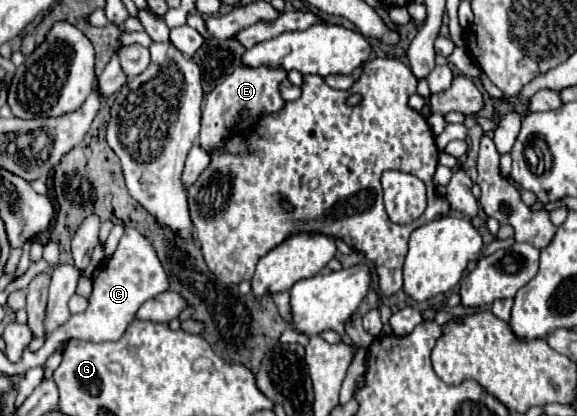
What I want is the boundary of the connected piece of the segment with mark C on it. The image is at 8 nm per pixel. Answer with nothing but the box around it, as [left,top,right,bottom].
[19,228,169,366]

